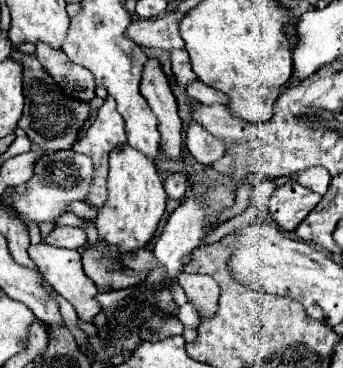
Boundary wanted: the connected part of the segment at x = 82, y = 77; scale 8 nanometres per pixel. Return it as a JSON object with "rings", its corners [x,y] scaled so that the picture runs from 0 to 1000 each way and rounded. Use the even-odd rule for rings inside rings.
{"rings":[[[111,114],[105,120],[105,152],[128,190],[140,190],[163,223],[175,223],[175,239],[198,250],[204,261],[222,261],[233,272],[268,272],[274,266],[274,207],[262,190],[210,174],[181,136],[152,130],[146,120]]]}

